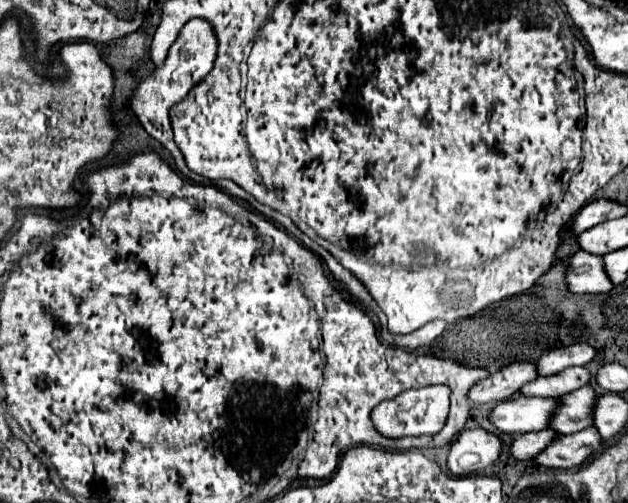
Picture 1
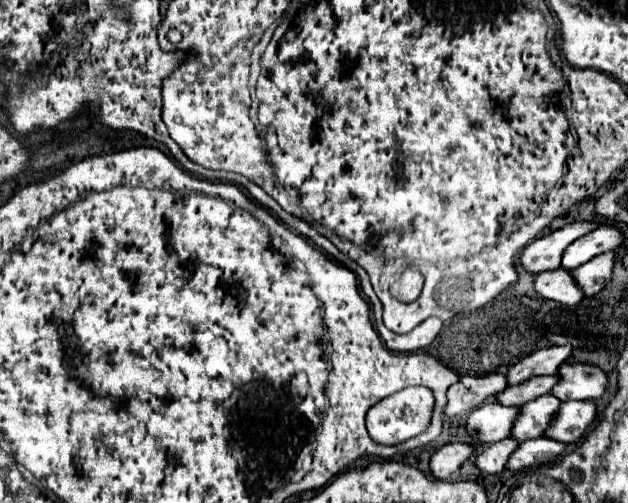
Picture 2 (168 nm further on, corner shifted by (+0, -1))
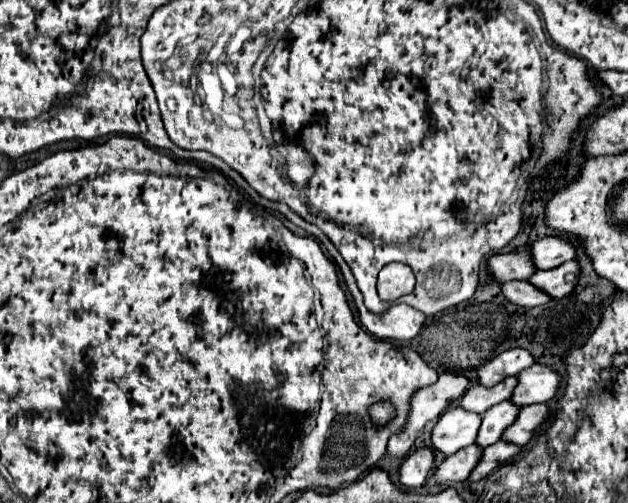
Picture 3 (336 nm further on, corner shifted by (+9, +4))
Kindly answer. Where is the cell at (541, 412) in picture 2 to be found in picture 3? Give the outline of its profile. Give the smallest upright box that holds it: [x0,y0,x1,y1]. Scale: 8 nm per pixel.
[476,401,518,447]

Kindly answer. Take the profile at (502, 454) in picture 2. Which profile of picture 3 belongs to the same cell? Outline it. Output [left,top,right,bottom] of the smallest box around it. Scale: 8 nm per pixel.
[426,445,482,485]

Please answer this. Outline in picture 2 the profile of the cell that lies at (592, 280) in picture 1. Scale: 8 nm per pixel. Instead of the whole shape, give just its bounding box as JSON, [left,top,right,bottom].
[535,268,583,306]

